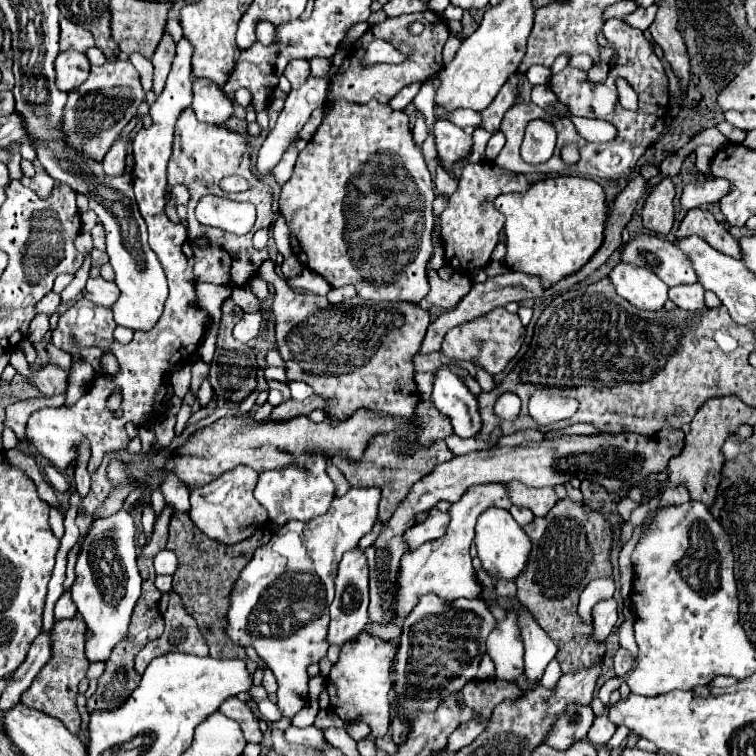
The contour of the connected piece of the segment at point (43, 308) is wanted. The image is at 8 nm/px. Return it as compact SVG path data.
M50 292L48 296L44 296L40 302L38 302L38 312L44 312L44 314L54 314L56 312L56 308L58 308L58 304L60 304L60 294L56 294L56 292Z

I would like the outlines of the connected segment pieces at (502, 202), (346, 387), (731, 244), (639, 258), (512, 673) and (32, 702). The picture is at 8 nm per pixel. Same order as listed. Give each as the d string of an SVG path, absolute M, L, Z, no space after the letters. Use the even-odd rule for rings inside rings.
M574 176L540 180L524 194L498 196L494 204L506 216L506 266L514 272L538 276L542 288L576 274L602 246L608 206L602 186L594 180Z
M266 260L258 274L272 282L276 288L274 296L274 318L276 318L276 340L278 352L286 362L288 380L304 380L314 388L318 396L326 400L326 416L332 424L338 424L350 418L356 410L366 408L376 416L402 416L412 420L414 410L420 402L416 384L414 384L414 364L412 358L420 350L422 336L430 324L430 312L422 306L408 302L370 302L358 300L358 306L332 306L324 296L292 292L282 276L276 274L274 262Z
M688 210L686 218L682 220L678 232L676 232L676 240L682 240L686 236L700 236L702 240L706 240L712 248L716 248L718 252L732 256L732 258L742 258L742 250L738 248L738 240L732 238L728 234L728 230L718 224L714 220L714 216L708 210Z
M640 234L630 244L626 244L622 248L622 262L652 270L670 288L698 282L688 256L672 242L652 234Z
M506 610L506 618L496 622L486 640L486 650L496 664L496 678L514 682L524 672L524 644L516 622L516 612Z
M70 618L62 620L54 628L54 642L52 642L52 658L50 662L40 670L40 674L34 678L32 686L26 694L22 694L22 704L28 708L40 710L48 716L58 718L72 734L80 730L80 716L76 710L76 698L78 698L78 684L86 676L89 662L84 656L84 620L82 618Z

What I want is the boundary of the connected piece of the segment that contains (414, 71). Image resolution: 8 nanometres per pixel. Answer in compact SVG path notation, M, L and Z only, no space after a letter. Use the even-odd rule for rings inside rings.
M432 10L420 12L420 14L388 18L382 24L370 26L366 36L362 36L354 44L354 48L352 48L354 52L350 52L344 58L342 66L336 72L336 78L332 78L328 94L326 94L326 98L328 98L326 104L332 106L336 100L348 100L348 102L356 102L356 104L366 104L370 100L378 100L380 104L388 104L404 86L408 86L412 82L422 82L422 80L434 78L440 72L440 68L442 68L442 48L444 48L446 38L448 38L446 22L442 20L442 16L438 16ZM412 22L422 22L424 24L424 32L418 34L418 36L410 34L410 24ZM376 38L390 42L396 50L400 50L406 56L406 60L402 64L394 64L394 66L392 64L374 64L374 66L362 68L360 60L364 56L364 50Z

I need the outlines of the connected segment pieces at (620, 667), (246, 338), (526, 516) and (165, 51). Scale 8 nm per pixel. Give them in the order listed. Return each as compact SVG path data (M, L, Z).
M620 648L616 652L616 656L614 656L614 672L616 672L616 676L624 676L626 672L630 672L632 670L632 664L634 664L632 654L628 650Z
M260 312L244 314L244 318L234 326L234 338L240 340L240 342L250 342L250 340L254 340L254 338L258 336L260 322L262 322Z
M512 506L512 508L510 508L510 514L514 516L514 520L516 520L520 526L530 524L532 518L534 518L534 514L532 514L528 508L520 508L520 506Z
M166 32L164 38L162 38L162 42L158 44L154 56L152 56L152 64L154 64L154 78L152 78L154 86L152 88L154 88L156 96L160 96L164 84L166 84L166 76L168 76L172 60L174 60L174 48L176 48L176 44L172 42L170 34Z

